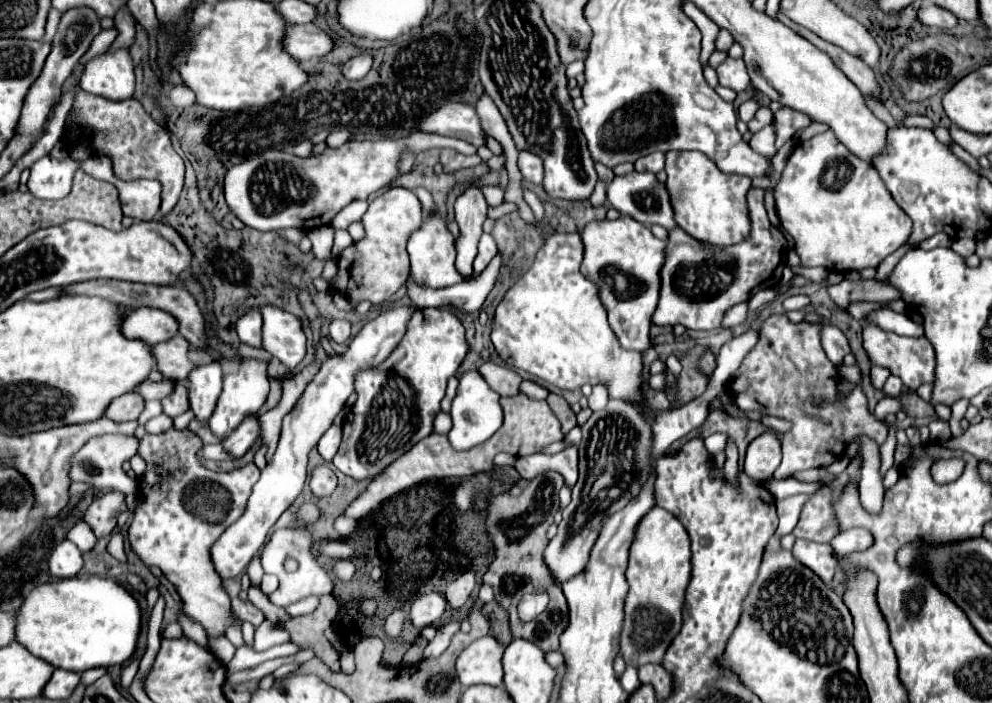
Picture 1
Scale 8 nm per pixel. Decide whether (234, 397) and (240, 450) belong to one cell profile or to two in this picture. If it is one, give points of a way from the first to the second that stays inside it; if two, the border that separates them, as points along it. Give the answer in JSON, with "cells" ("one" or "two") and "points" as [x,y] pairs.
{"cells":"two","points":[[222,442],[229,438],[230,434],[247,417],[257,414]]}

